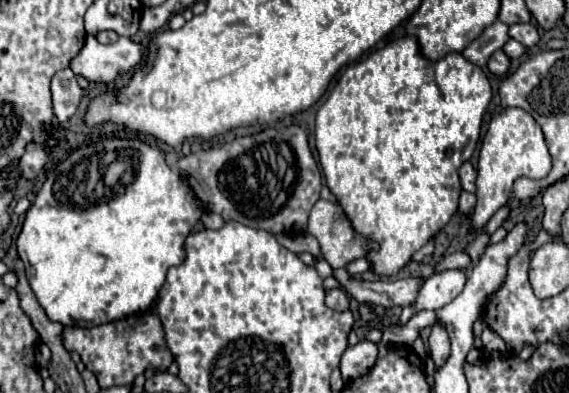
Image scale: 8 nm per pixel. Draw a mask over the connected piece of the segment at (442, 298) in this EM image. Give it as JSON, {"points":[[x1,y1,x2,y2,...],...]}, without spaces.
{"points":[[444,270,432,274,424,282,416,304,402,308,398,324,406,324,416,310,438,310,450,304,462,292,464,284,466,284,466,274,462,270]]}

